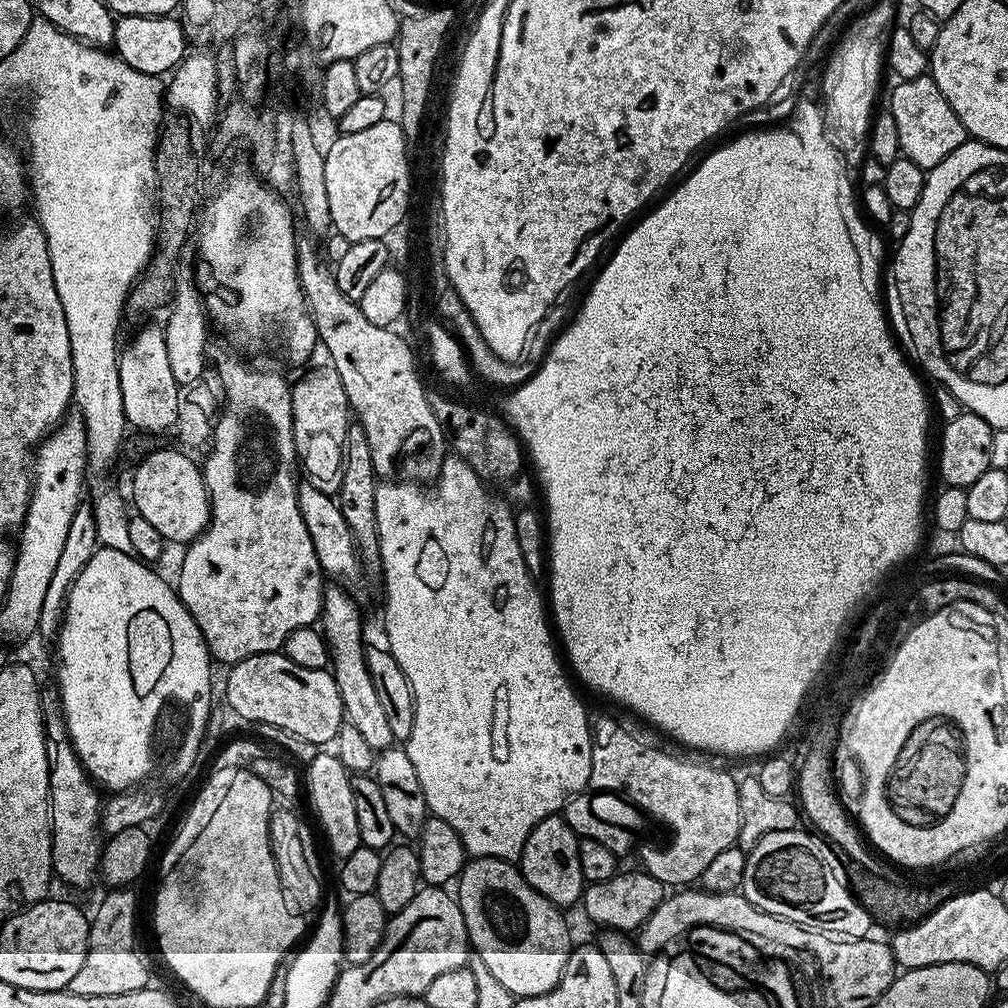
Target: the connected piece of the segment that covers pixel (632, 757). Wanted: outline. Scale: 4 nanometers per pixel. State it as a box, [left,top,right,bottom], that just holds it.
[589,716,740,886]

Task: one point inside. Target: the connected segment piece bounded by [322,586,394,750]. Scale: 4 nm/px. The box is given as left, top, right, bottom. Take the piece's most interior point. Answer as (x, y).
(340, 619)

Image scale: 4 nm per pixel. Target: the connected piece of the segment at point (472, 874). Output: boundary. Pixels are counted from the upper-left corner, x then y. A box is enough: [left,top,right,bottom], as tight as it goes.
[454,856,574,998]

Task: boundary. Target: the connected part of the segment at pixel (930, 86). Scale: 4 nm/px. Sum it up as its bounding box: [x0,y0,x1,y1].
[890,75,966,170]

